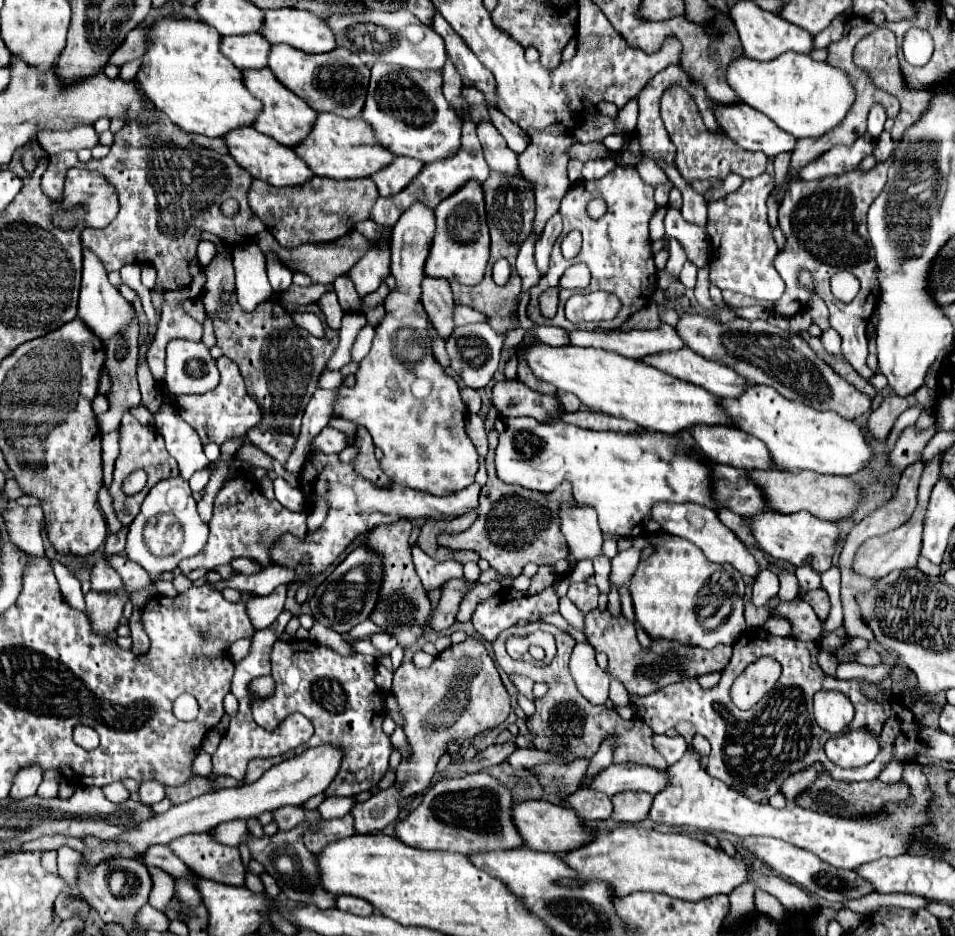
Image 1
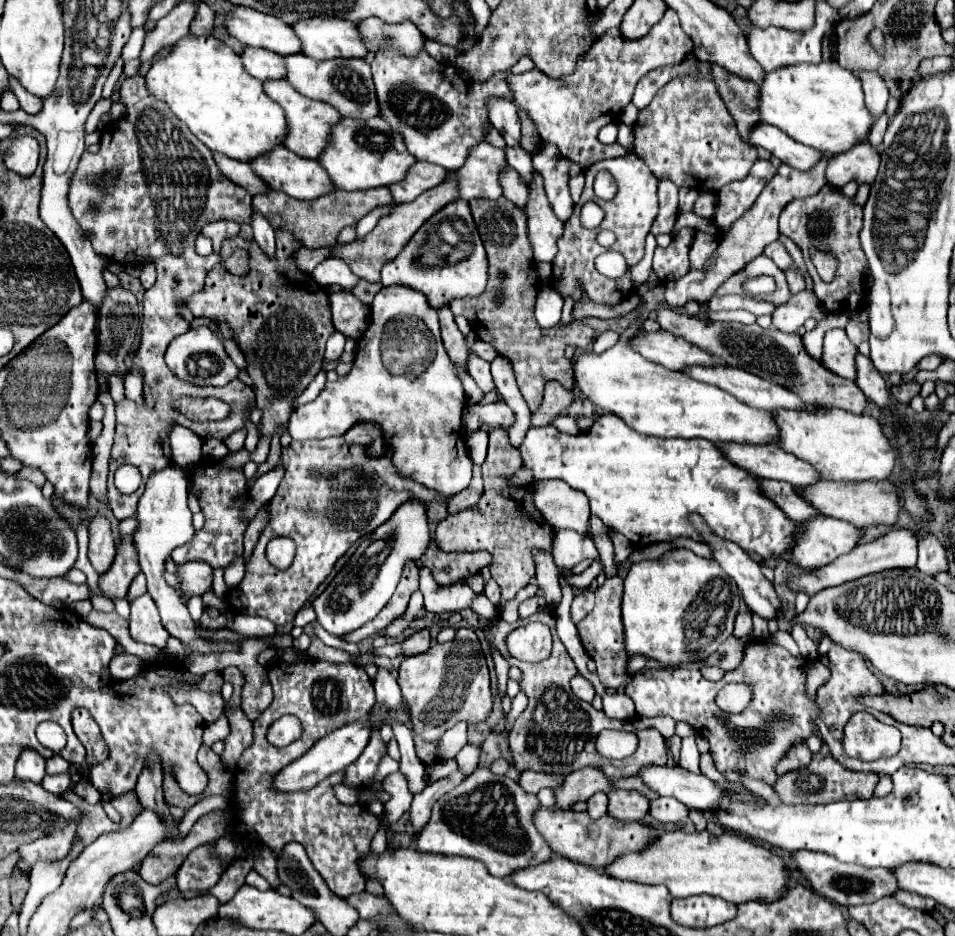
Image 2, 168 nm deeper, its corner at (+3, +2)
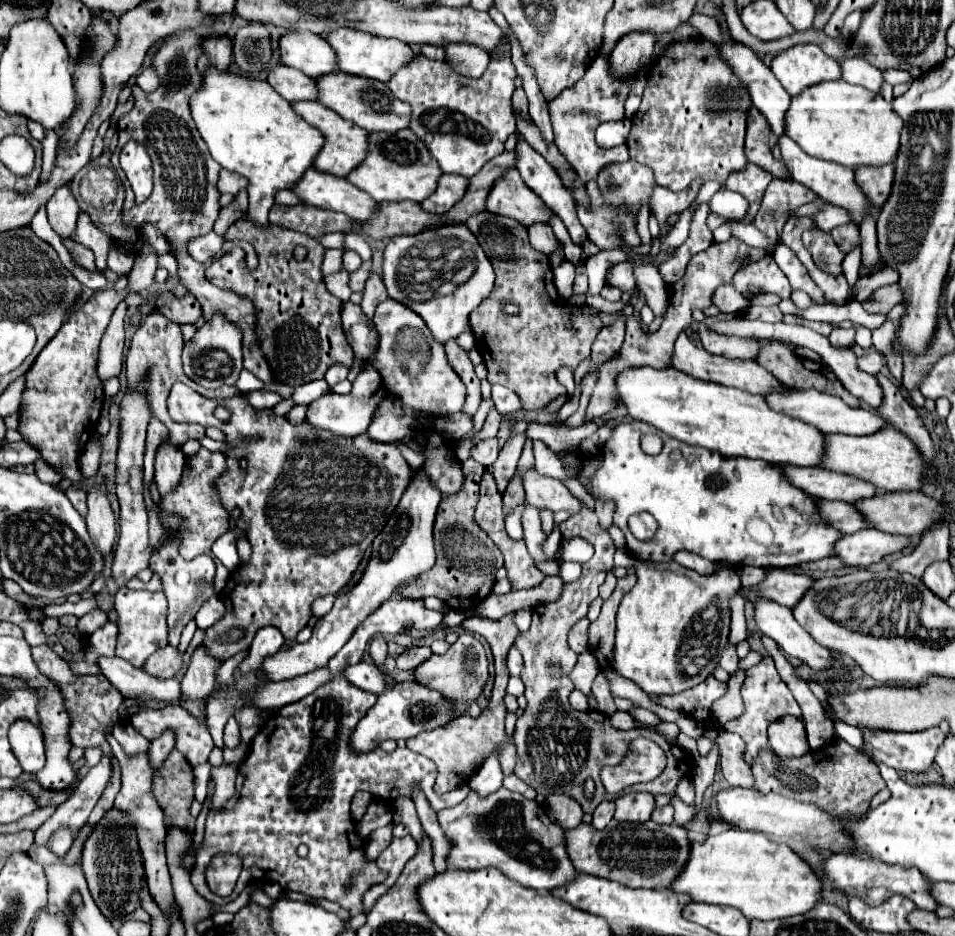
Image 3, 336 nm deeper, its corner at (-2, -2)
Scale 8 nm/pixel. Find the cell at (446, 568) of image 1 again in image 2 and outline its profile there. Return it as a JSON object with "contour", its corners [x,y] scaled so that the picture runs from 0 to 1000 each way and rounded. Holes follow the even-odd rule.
{"contour":[[[448,607],[440,609],[440,630],[444,635],[444,650],[452,656],[480,654],[482,650],[488,650],[498,639],[498,632],[494,632],[494,628],[488,622],[461,628],[454,622]]]}

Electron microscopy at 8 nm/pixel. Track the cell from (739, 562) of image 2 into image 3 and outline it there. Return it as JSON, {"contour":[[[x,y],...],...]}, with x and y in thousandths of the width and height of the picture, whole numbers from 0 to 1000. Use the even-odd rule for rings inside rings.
{"contour":[[[793,641],[791,662],[795,673],[809,682],[824,701],[832,701],[843,707],[849,716],[868,714],[872,703],[870,697],[855,688],[830,660],[828,650],[809,645],[805,641]]]}

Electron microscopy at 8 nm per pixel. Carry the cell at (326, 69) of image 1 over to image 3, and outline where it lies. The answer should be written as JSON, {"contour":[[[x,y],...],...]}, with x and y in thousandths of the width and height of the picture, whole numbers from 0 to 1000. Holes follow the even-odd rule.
{"contour":[[[349,77],[349,81],[336,81],[336,85],[330,85],[330,90],[332,90],[332,109],[351,118],[361,128],[386,141],[416,141],[420,137],[426,137],[428,132],[428,111],[416,107],[407,98],[407,94],[403,107],[403,90],[397,85],[365,81],[361,77]]]}

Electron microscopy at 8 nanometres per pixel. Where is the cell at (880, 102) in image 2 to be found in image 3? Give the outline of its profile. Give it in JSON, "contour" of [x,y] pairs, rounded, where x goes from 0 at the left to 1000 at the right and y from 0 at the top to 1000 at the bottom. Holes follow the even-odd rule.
{"contour":[[[893,60],[893,62],[887,62],[881,66],[881,75],[883,75],[883,83],[889,85],[889,90],[902,90],[912,98],[923,100],[923,92],[927,85],[925,85],[925,77],[920,73]]]}

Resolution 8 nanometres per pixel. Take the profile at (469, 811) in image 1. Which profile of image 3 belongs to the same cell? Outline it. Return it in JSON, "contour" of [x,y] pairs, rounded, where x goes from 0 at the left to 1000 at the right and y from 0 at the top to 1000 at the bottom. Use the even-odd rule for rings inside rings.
{"contour":[[[523,842],[504,853],[493,844],[483,859],[458,868],[458,876],[472,902],[468,912],[468,927],[472,929],[504,929],[516,925],[531,938],[558,951],[579,951],[604,934],[592,910],[590,887],[573,872],[562,855],[552,855],[543,846]]]}

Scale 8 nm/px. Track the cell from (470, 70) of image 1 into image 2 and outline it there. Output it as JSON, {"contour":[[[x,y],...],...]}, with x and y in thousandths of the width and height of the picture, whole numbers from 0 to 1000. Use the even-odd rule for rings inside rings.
{"contour":[[[513,107],[513,130],[528,145],[530,156],[545,156],[545,126],[534,107]]]}

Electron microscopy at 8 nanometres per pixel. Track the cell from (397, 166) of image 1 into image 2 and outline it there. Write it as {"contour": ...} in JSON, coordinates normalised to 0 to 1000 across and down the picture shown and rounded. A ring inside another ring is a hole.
{"contour":[[[436,173],[431,184],[427,184],[427,192],[423,192],[423,197],[413,197],[408,201],[413,214],[417,218],[421,216],[431,216],[436,214],[442,205],[457,201],[465,194],[469,182],[457,177],[457,175],[448,175],[448,173]]]}

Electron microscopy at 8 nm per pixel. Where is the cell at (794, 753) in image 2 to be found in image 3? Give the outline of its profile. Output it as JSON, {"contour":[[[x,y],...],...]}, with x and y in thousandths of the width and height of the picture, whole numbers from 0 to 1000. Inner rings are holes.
{"contour":[[[820,765],[805,776],[805,797],[818,810],[837,810],[849,801],[843,774],[832,765]]]}

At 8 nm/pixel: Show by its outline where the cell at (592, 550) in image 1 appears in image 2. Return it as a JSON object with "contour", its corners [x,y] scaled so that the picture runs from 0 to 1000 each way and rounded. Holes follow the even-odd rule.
{"contour":[[[561,513],[557,524],[559,541],[574,556],[574,560],[614,571],[618,543],[612,526],[597,521],[588,513]]]}

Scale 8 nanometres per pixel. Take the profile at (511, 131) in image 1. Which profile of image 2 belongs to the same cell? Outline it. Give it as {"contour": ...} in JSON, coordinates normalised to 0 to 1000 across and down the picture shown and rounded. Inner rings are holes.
{"contour":[[[530,158],[532,162],[532,175],[545,186],[545,190],[549,192],[551,199],[555,199],[557,194],[557,186],[559,186],[559,179],[557,179],[557,167],[549,160],[549,158]]]}

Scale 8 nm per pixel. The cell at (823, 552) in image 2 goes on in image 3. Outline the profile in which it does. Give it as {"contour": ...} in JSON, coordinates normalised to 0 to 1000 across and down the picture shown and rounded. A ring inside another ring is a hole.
{"contour":[[[904,564],[902,568],[883,571],[881,577],[876,577],[876,583],[872,588],[874,594],[885,600],[885,605],[904,607],[950,583],[952,583],[950,573],[935,573],[914,564]]]}

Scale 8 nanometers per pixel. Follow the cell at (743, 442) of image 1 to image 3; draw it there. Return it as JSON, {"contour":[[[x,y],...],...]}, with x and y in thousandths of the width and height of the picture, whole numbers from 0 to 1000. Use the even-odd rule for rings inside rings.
{"contour":[[[818,496],[820,509],[830,515],[835,521],[841,526],[849,528],[851,532],[864,532],[864,534],[883,534],[883,536],[893,536],[902,532],[916,530],[923,526],[910,515],[897,513],[893,509],[881,506],[881,504],[870,504],[860,498],[855,500],[830,500],[828,496]]]}

